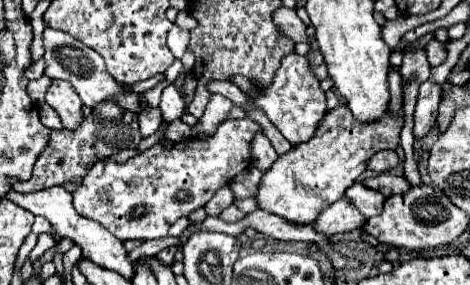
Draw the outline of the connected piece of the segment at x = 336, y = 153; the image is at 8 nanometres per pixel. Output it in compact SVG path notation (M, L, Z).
M345 104L333 108L321 120L315 138L301 146L295 146L291 154L279 156L273 168L263 174L263 182L257 192L259 208L279 214L289 222L315 222L323 212L323 206L337 202L345 194L345 190L359 180L359 176L367 170L369 158L377 150L395 150L401 144L399 132L403 124L403 108L397 116L387 110L387 114L377 122L359 122L357 118L353 118L351 110Z

